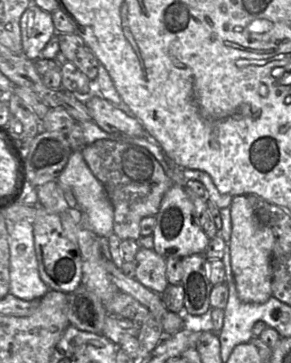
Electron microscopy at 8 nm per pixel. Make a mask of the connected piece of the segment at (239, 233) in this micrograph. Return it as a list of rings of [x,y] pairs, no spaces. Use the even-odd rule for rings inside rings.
[[[247,195],[234,196],[230,205],[232,233],[229,242],[231,268],[241,301],[262,304],[272,296],[272,254],[275,244],[273,230],[256,214]]]

